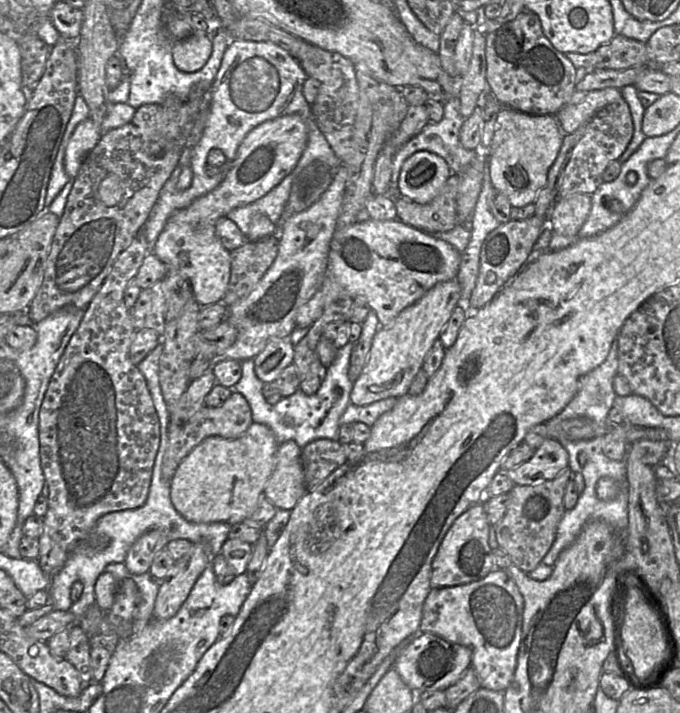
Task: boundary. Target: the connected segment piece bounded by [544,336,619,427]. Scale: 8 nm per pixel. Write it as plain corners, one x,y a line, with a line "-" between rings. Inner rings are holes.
617,336
605,361
579,379
574,398
559,414
544,424
556,425
564,420
587,417
607,427
610,424
608,414
617,396
613,381
618,374
618,365

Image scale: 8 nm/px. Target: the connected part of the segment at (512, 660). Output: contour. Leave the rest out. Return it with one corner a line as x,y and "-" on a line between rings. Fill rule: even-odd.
501,569
463,585
432,588
424,601
421,633
433,633
468,647
480,686
504,692
513,679
521,642
524,599
510,575

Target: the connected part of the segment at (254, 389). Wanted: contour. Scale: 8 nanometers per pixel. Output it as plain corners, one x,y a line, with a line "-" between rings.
349,342
338,349
335,359
326,368
325,379
317,392
312,395
306,395
298,388
291,396
282,397
276,404
269,404
263,396
264,383
255,374
253,359
241,362
242,375
232,389
244,396
250,406
253,421
269,427
279,445
293,440
302,449
308,443
318,439
339,440
340,425
362,422
371,427
398,401
396,397
389,397
366,406
356,406
350,403
353,382
349,379
348,371
353,346
354,344

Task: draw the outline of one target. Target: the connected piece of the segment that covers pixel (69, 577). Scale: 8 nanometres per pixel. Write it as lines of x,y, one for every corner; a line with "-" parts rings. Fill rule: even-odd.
162,341
137,365
137,368
145,378
156,413
160,423
160,444
156,454
152,472
151,484
145,504
136,509
127,509
111,512
100,517
96,523
95,536
105,547
95,550
86,543
78,544
71,552
62,569
51,579
49,592
51,604
54,610
70,610
77,618
77,624
82,625
82,618
88,608
95,603
95,583
103,572
112,573
119,581
129,578
131,574
127,570
124,561
127,553
135,541
145,532
153,529
162,531
169,541
186,539
192,543
207,543
213,556
220,553
223,543
228,539
231,525
224,522
194,523
187,521
173,506
170,497
171,481
162,474
162,464
165,451
168,446
169,412
164,401
159,383
159,359
163,351
-
76,581
83,584
83,592
80,599
73,603
71,600
72,586

